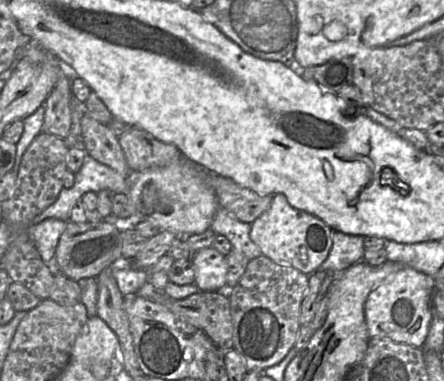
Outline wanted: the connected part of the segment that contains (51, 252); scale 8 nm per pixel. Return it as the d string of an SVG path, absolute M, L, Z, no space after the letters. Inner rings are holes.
M48 218L29 227L29 237L45 264L52 265L55 261L56 248L66 226L66 221Z

